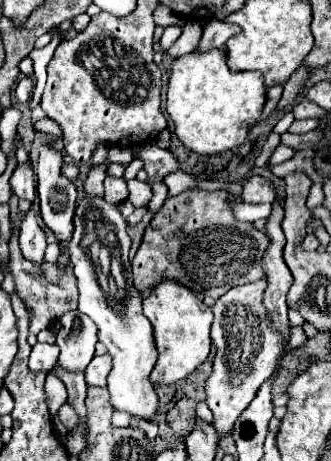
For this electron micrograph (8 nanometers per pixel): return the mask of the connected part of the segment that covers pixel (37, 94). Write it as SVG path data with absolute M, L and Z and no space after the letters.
M52 36L52 42L42 48L42 50L34 50L30 54L32 62L34 62L34 78L36 78L36 86L34 86L34 91L32 95L32 100L30 100L29 108L33 109L41 102L42 90L44 90L44 82L46 82L46 64L50 62L54 50L58 46L58 36Z

